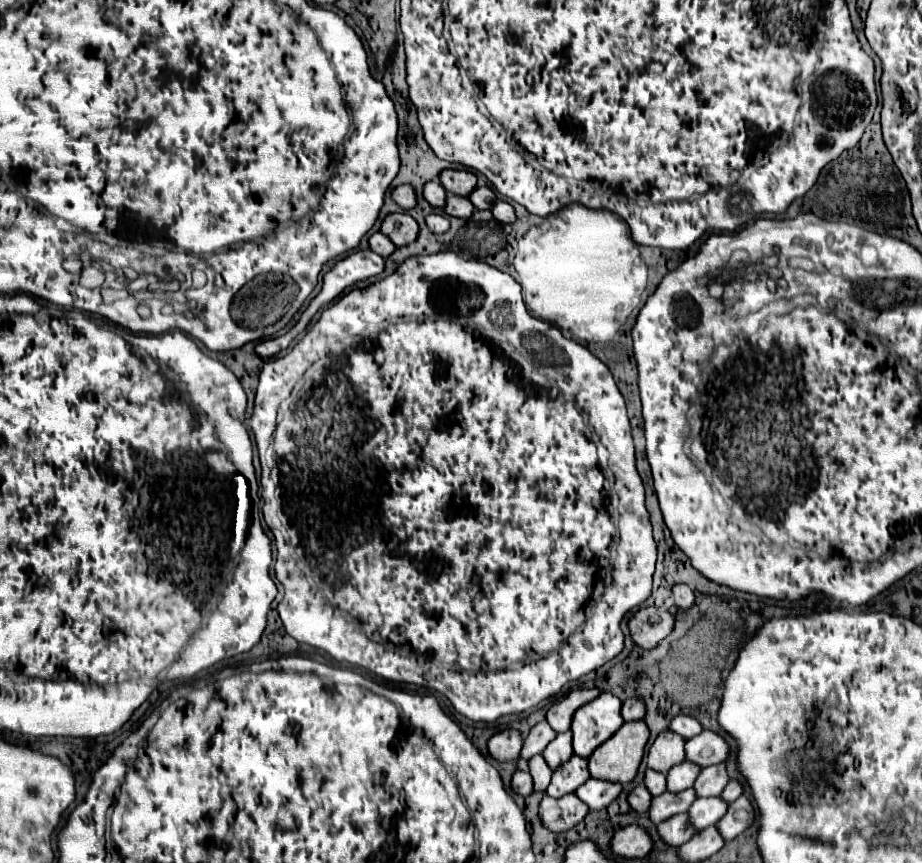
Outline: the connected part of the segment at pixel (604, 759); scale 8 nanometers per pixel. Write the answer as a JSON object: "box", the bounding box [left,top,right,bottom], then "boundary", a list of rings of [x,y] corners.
{"box":[588,720,650,784],"boundary":[[[644,720],[624,722],[614,736],[592,752],[588,760],[590,776],[622,784],[632,782],[644,758],[648,738],[650,730]]]}

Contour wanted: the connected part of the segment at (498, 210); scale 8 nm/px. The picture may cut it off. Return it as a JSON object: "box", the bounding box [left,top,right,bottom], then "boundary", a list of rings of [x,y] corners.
{"box":[492,200,516,224],"boundary":[[[498,200],[498,202],[494,204],[492,214],[494,214],[496,220],[500,220],[500,222],[504,222],[504,224],[512,224],[512,222],[516,222],[516,212],[514,212],[512,204],[502,202],[502,200]]]}

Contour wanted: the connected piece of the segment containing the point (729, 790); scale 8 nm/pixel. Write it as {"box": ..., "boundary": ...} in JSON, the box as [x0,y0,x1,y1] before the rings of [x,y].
{"box":[720,780,744,802],"boundary":[[[732,780],[726,788],[724,788],[724,792],[720,794],[726,802],[732,802],[732,800],[736,800],[738,796],[742,796],[744,794],[744,784],[740,782],[740,780]]]}

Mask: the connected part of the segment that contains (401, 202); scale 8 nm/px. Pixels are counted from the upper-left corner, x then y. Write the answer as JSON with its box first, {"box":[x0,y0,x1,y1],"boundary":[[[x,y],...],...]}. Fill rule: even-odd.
{"box":[392,184,416,210],"boundary":[[[404,184],[404,186],[398,186],[394,188],[392,192],[392,198],[396,200],[396,204],[404,210],[412,210],[416,206],[416,190],[410,186],[410,184]]]}

